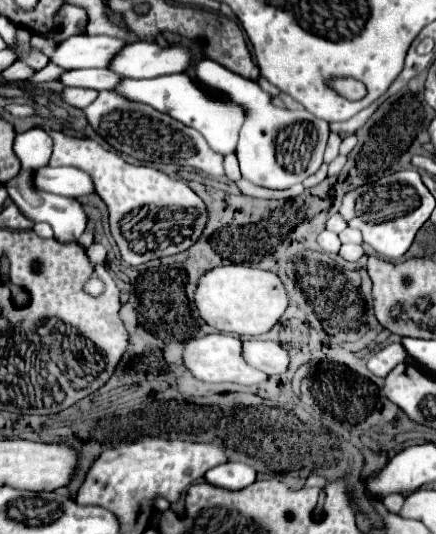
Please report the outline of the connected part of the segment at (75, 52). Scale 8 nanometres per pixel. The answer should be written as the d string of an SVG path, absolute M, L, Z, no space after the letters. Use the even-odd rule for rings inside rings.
M71 36L57 44L49 62L57 64L63 70L73 68L105 68L113 54L123 48L123 40L107 38L107 36Z

